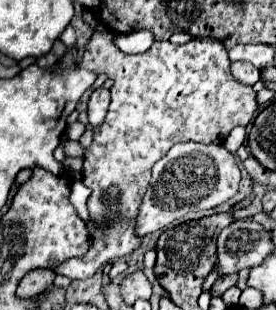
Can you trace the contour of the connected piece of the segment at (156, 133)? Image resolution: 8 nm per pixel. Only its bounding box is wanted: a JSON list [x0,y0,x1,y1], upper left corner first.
[53,31,257,279]

